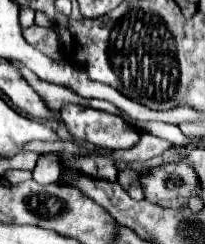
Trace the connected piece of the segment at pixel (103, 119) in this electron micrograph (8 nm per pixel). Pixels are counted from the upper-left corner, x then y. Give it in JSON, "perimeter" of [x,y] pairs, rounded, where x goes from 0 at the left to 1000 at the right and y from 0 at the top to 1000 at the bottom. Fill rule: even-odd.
{"perimeter":[[[337,426],[298,451],[298,492],[366,574],[434,574],[483,607],[639,607],[678,574],[678,541],[639,525],[590,475],[434,434]]]}

